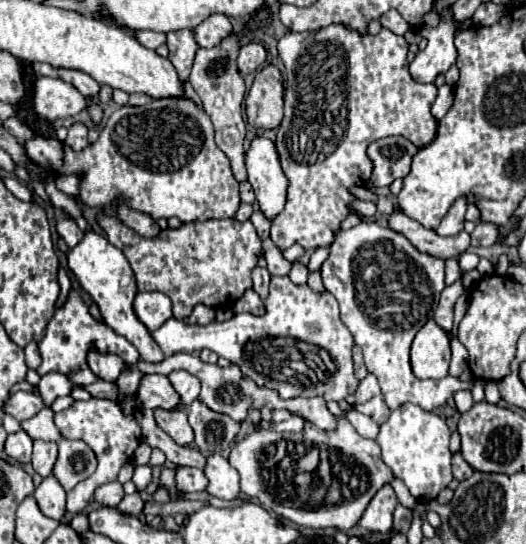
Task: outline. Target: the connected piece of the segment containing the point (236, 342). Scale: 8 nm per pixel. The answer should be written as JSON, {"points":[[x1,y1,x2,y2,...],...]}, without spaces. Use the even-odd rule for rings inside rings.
{"points":[[271,276,271,286,269,286,269,296,263,300,263,308,265,314,255,316,249,312,243,314,235,314,231,320,227,322,211,322,207,326,191,326,185,324,183,320,175,320,169,318,161,328,151,332,151,338,159,344,159,348,171,356,177,352,185,352,185,354,193,354,193,352,201,352,203,348,215,352,217,356,227,358,231,364,237,364,241,368,241,372,251,378,253,382,257,382,257,386,265,386,271,390,277,390,277,394,281,394,281,398,309,398,309,396,323,396,325,400,345,400,347,396,355,394,359,380,353,374,353,360,351,360,351,348,355,346,351,332,347,330,347,326,341,322,339,318,339,306,333,294,329,292,313,292,307,284,297,286,289,280,289,276],[279,336,291,336,309,344,315,344,319,348,325,348,333,362,337,364,337,372,327,378,325,382,313,386,313,388,303,388,299,384,291,384,287,380,277,380,277,376,265,376,261,366,265,362,265,350,253,350,253,344,259,346,259,340,263,338,279,338]]}

